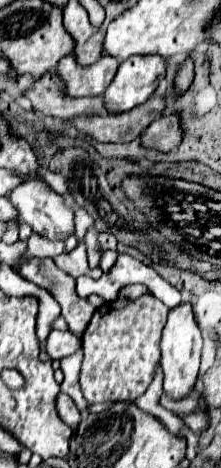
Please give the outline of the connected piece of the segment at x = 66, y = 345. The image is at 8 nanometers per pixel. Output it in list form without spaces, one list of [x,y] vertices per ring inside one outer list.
[[[71,329],[65,331],[51,331],[47,339],[47,353],[51,359],[63,359],[73,355],[81,347],[81,337]]]

